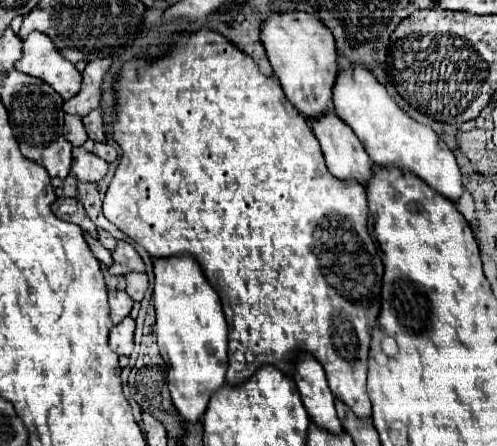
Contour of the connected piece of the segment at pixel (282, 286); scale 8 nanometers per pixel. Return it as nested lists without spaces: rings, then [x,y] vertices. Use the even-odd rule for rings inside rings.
[[[201,28],[191,36],[179,36],[175,40],[175,48],[155,62],[147,62],[145,58],[137,62],[127,62],[121,68],[121,76],[115,84],[117,90],[117,116],[113,124],[113,140],[121,146],[123,154],[115,176],[107,188],[103,200],[103,214],[109,222],[113,222],[119,230],[123,230],[131,240],[141,244],[153,258],[167,258],[177,254],[191,254],[199,266],[211,288],[219,294],[223,312],[229,326],[229,370],[225,376],[227,386],[239,386],[247,382],[261,366],[275,366],[281,372],[289,374],[295,360],[301,354],[311,354],[325,370],[329,388],[335,398],[345,402],[357,418],[371,418],[371,402],[365,392],[367,384],[367,356],[371,344],[371,330],[377,326],[377,318],[381,312],[381,282],[383,282],[383,264],[377,252],[375,242],[367,230],[367,194],[363,186],[343,186],[337,178],[333,178],[321,154],[321,146],[311,130],[311,124],[303,114],[299,114],[291,102],[287,102],[279,82],[259,72],[255,62],[247,58],[241,50],[231,46],[221,34]]]

